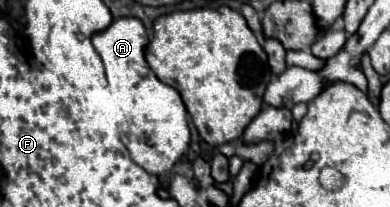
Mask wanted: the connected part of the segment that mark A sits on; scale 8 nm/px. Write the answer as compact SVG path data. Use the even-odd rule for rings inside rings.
M116 18L104 32L94 34L92 38L96 52L104 62L108 86L116 102L120 138L138 166L142 166L148 174L160 176L168 172L188 150L190 130L180 92L160 82L144 58L148 42L146 28L138 18Z

